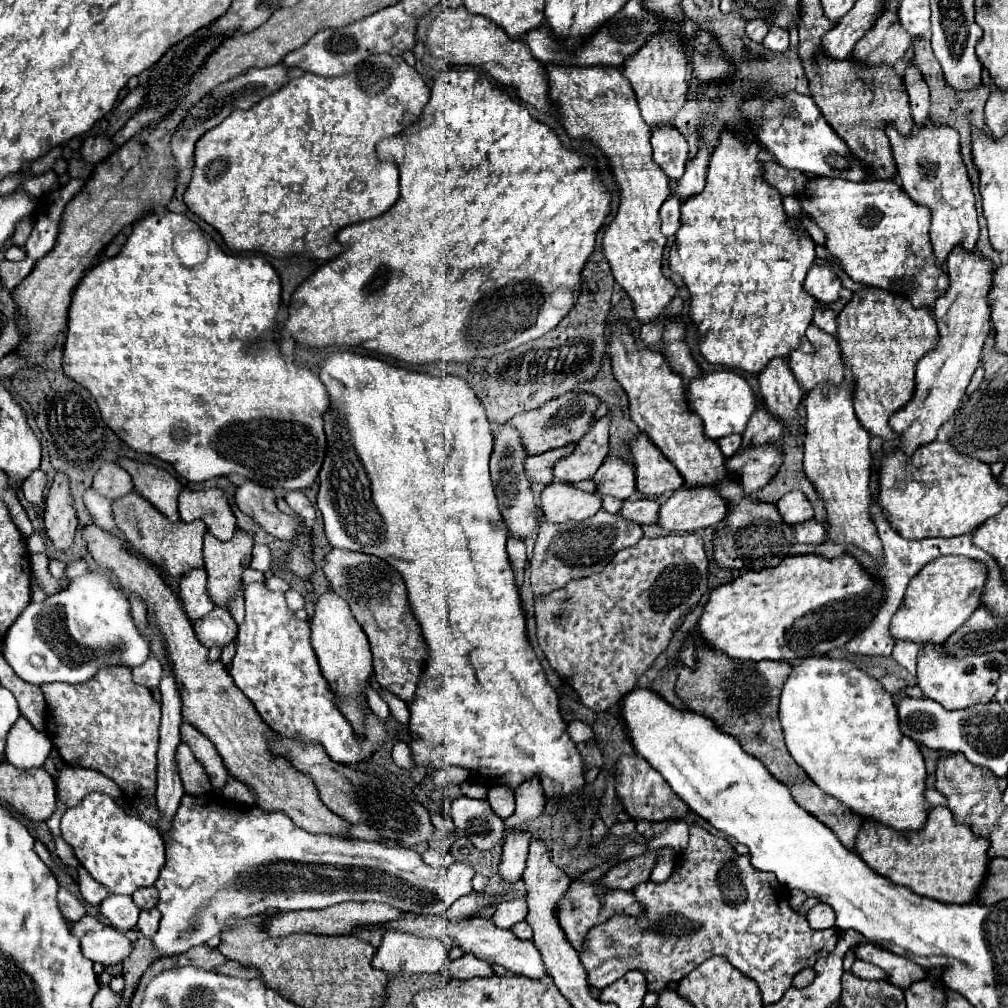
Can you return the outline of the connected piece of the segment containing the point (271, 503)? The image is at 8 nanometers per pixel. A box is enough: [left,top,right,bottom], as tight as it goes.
[234,482,300,540]

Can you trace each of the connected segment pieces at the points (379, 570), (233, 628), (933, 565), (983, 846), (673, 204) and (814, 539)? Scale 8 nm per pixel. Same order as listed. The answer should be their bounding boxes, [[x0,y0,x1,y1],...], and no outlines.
[[324,548,426,702],[192,606,238,646],[890,556,986,644],[856,806,990,904],[660,196,680,236],[794,520,826,544]]

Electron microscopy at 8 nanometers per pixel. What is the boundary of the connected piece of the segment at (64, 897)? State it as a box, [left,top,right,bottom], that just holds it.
[58,888,86,922]

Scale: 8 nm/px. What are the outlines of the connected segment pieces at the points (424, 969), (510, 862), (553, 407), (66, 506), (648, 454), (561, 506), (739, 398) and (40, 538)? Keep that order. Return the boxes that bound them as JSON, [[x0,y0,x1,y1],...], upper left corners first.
[[372,930,454,976],[498,832,528,882],[510,392,600,456],[44,474,78,552],[630,432,684,496],[540,482,602,524],[686,370,756,440],[27,532,46,554]]

